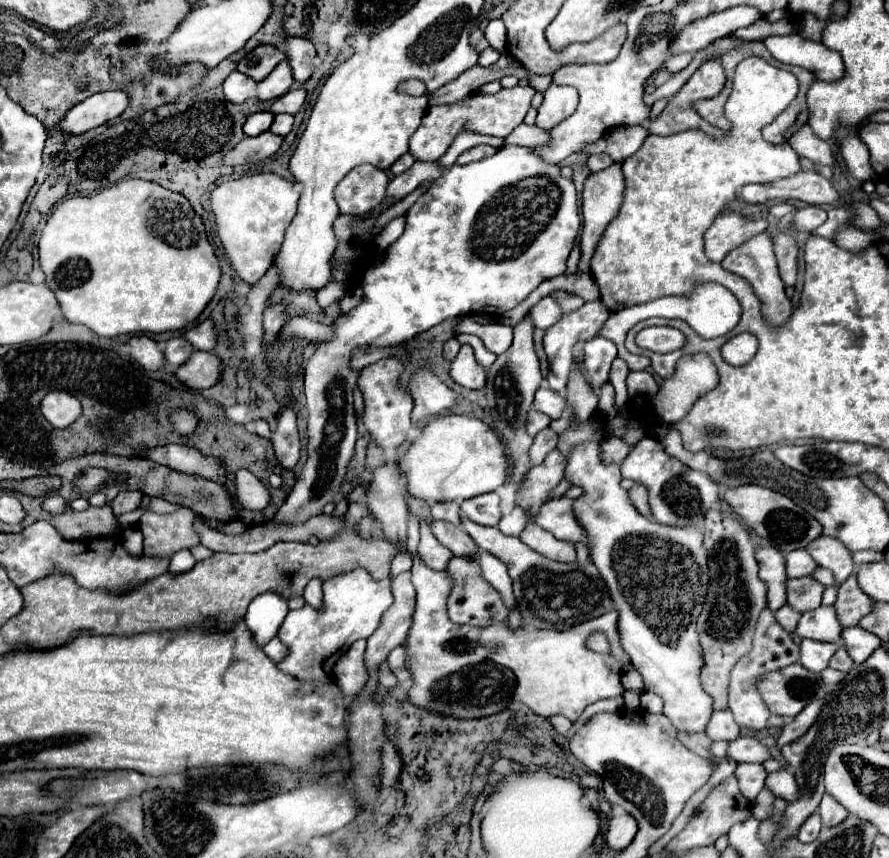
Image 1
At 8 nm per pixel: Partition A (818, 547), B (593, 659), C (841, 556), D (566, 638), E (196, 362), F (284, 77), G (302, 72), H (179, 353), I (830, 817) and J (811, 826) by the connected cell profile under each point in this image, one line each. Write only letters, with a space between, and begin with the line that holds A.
A C
B D
E
F
G
H
I
J

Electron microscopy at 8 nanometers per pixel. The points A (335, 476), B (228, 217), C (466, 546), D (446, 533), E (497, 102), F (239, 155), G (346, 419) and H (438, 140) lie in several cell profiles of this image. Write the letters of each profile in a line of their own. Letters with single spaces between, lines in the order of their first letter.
A G
B
C D
E H
F

